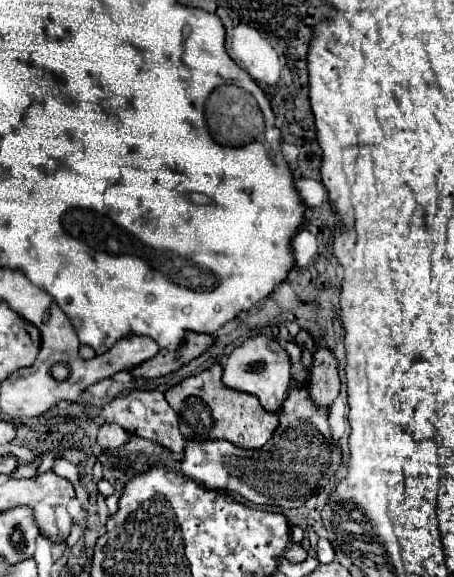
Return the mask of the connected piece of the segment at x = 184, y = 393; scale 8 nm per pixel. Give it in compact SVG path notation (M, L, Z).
M214 363L212 367L200 371L198 375L186 377L166 391L168 403L180 417L180 433L184 439L224 439L242 449L260 449L272 437L278 425L278 415L264 411L254 395L230 391L224 387L222 371L224 367L220 363Z

